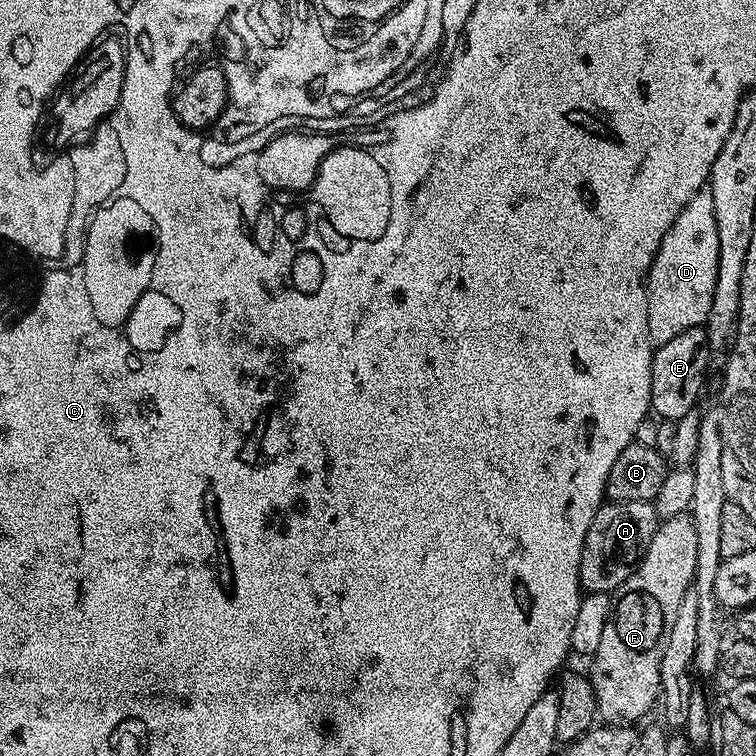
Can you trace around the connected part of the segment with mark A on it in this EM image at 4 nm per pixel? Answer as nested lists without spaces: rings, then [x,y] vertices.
[[[651,500],[642,502],[605,502],[594,514],[590,530],[586,530],[586,542],[580,559],[580,587],[585,593],[615,593],[630,578],[637,564],[654,538],[658,517],[656,505]]]

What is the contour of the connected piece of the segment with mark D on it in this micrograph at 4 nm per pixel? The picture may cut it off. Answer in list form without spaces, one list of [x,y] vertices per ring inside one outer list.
[[[701,190],[681,210],[658,246],[658,254],[648,271],[648,325],[650,334],[661,341],[674,338],[686,330],[707,325],[710,302],[714,300],[714,282],[718,282],[718,226],[714,222],[712,194]]]

